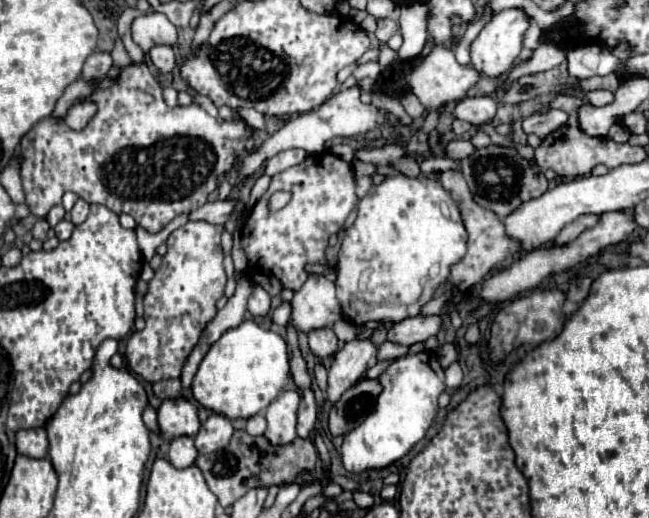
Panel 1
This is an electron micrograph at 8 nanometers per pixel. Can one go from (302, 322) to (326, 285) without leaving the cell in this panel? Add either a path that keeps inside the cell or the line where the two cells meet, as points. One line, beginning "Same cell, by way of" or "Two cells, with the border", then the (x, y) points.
Same cell, by way of (320, 308)

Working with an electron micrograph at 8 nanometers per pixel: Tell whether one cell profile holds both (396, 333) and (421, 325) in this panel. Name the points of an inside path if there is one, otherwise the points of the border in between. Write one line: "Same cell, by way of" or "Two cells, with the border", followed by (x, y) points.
Same cell, by way of (408, 326)

